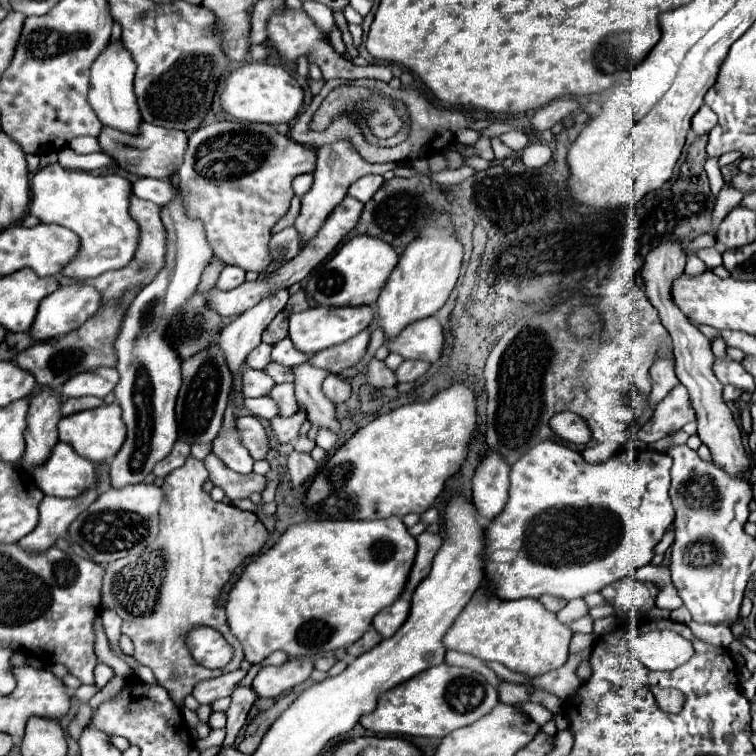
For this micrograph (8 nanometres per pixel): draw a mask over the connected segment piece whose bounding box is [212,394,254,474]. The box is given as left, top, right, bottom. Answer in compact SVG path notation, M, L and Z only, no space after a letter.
M230 394L228 400L228 408L224 414L224 422L222 422L222 430L218 434L218 438L212 442L212 452L234 472L238 474L250 474L252 472L252 456L246 450L246 446L240 440L238 428L236 428L236 400L234 394Z

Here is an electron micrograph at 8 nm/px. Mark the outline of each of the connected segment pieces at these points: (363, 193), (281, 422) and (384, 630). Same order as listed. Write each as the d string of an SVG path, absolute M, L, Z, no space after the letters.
M374 174L362 176L360 180L356 180L356 182L350 186L348 194L354 196L354 198L358 198L360 202L366 202L366 200L370 200L370 196L374 196L374 192L382 186L382 182L384 182L382 176L374 176Z
M306 410L294 414L294 416L288 416L288 418L284 418L284 416L276 416L276 418L272 418L270 424L272 424L272 430L274 430L278 442L284 444L284 442L292 442L292 440L296 440L296 438L298 438L298 432L300 432L300 426L304 424L306 418L308 418Z
M400 598L392 606L378 612L372 620L372 626L382 634L382 638L390 638L406 620L408 610L410 610L410 602L406 598Z

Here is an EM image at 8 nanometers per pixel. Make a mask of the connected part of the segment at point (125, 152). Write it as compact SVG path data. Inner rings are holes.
M142 122L140 126L140 134L138 136L130 136L124 132L114 132L112 128L102 128L98 142L102 144L102 150L112 156L120 168L138 174L138 176L150 176L150 178L170 178L178 172L182 158L186 154L188 148L188 136L182 130L166 130L162 126L154 126L154 124L146 124Z

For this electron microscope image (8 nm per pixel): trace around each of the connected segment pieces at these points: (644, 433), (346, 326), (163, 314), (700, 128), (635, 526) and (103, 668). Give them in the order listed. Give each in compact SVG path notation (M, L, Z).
M678 384L654 410L652 418L638 430L636 438L642 442L654 442L664 438L672 430L682 430L684 424L692 422L696 412L690 404L688 392L682 384Z
M318 306L308 308L306 312L294 314L290 318L290 340L294 346L306 354L316 354L328 346L342 344L344 340L356 336L362 328L366 328L372 320L372 306L352 306L352 308L338 308L338 306Z
M180 196L166 204L162 210L162 220L168 228L168 252L166 264L160 274L132 300L120 334L114 342L118 352L118 374L120 382L114 390L118 404L122 406L122 418L128 426L128 438L110 462L110 482L112 488L124 488L128 484L140 484L152 472L152 468L166 458L178 438L178 426L174 418L174 404L182 384L180 378L180 360L170 342L164 336L164 330L170 322L170 316L176 314L182 304L194 294L198 286L202 268L214 256L208 248L202 224L190 220L182 212Z
M702 106L698 112L696 112L696 116L692 118L692 130L696 132L696 134L708 134L710 132L710 128L714 128L714 122L716 122L718 118L716 118L716 114L710 110L710 106Z
M546 440L542 444L536 444L534 448L530 448L530 452L526 452L526 456L522 456L522 460L518 464L512 466L510 472L510 498L508 504L504 508L504 512L486 528L486 544L484 544L484 584L488 588L488 592L492 596L496 596L498 600L518 600L518 598L540 598L542 594L552 594L552 596L560 596L564 600L572 600L572 598L582 598L590 592L600 592L606 584L612 584L624 576L630 576L636 568L646 566L654 552L652 548L656 546L656 542L664 536L664 532L668 530L668 526L674 522L674 508L670 504L668 498L668 486L670 486L670 466L672 460L668 454L658 454L654 450L638 450L638 448L628 448L628 450L620 450L616 452L610 460L602 462L602 464L588 464L582 460L580 452L574 452L562 444L556 444L552 440Z
M98 663L94 669L95 685L102 689L114 675L112 668L104 663Z

